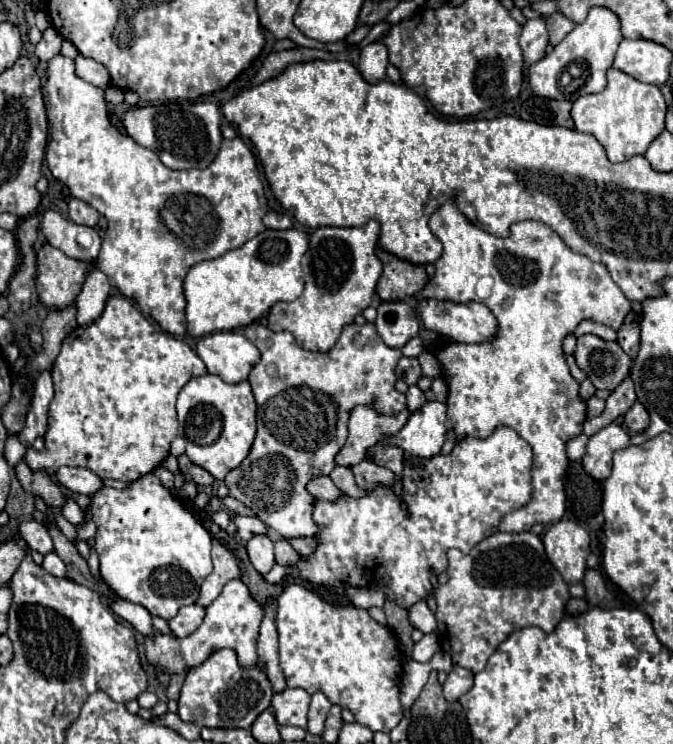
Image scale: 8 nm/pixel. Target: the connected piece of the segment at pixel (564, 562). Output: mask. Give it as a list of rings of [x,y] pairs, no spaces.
[[[560,520],[542,536],[546,554],[554,568],[562,574],[566,584],[578,584],[586,572],[586,558],[590,554],[588,532],[570,520]]]

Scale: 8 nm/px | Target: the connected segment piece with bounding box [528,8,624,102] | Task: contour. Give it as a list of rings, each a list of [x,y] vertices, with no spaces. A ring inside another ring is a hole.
[[[592,8],[582,24],[552,48],[552,52],[528,68],[528,82],[532,92],[552,100],[578,100],[580,96],[602,92],[606,88],[606,70],[612,66],[618,44],[624,40],[620,32],[620,18],[608,8]]]

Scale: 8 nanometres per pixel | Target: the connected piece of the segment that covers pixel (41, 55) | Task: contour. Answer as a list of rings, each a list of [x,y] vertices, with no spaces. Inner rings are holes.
[[[48,28],[48,30],[44,32],[44,36],[42,36],[42,40],[34,46],[34,54],[36,54],[38,60],[46,62],[46,60],[50,60],[54,54],[58,54],[60,48],[62,48],[62,38],[60,38],[60,34],[58,34],[54,28]]]

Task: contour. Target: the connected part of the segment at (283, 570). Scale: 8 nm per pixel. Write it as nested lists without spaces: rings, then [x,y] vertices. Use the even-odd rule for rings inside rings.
[[[275,564],[270,572],[264,576],[264,579],[269,584],[279,584],[283,582],[283,578],[287,576],[289,568],[279,564]]]

